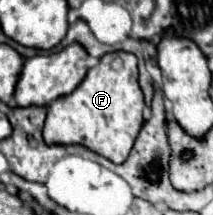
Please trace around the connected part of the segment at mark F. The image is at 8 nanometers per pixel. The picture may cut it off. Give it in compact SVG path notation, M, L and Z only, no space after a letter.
M126 51L108 53L86 73L84 81L72 93L50 103L44 125L44 141L48 145L78 143L114 163L122 163L126 161L144 123L144 105L144 95L138 85L136 57Z

